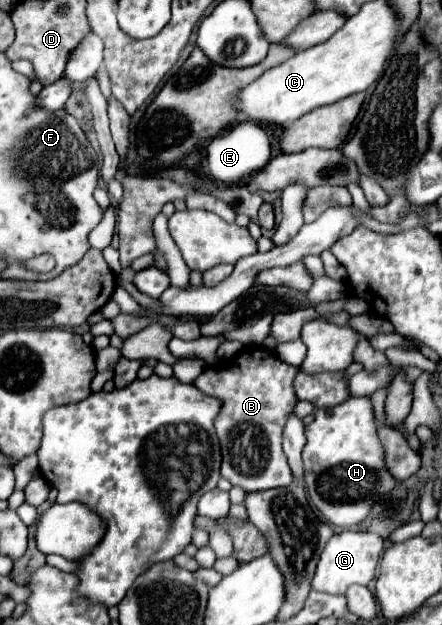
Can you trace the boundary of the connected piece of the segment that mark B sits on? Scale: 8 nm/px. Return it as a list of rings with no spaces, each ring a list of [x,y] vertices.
[[[261,350],[259,360],[251,358],[251,362],[245,362],[243,358],[245,354],[227,364],[209,366],[195,380],[195,386],[201,392],[223,402],[223,408],[215,420],[215,430],[223,452],[221,476],[233,486],[241,486],[245,492],[289,486],[293,482],[293,474],[287,464],[287,456],[281,450],[281,434],[287,412],[291,412],[297,402],[293,378],[299,368],[273,358],[267,350]]]

